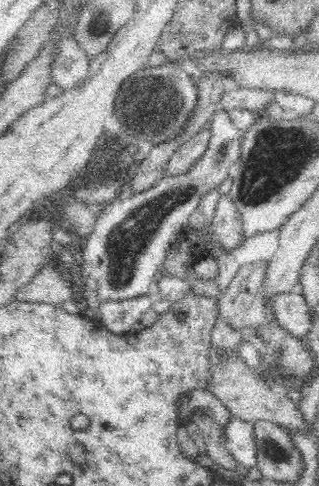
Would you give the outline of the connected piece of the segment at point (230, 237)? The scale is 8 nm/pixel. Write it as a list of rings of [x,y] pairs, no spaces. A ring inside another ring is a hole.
[[[222,195],[216,206],[216,214],[212,218],[212,234],[210,234],[210,247],[214,249],[224,249],[224,251],[234,252],[245,240],[244,226],[241,213],[229,198]]]

